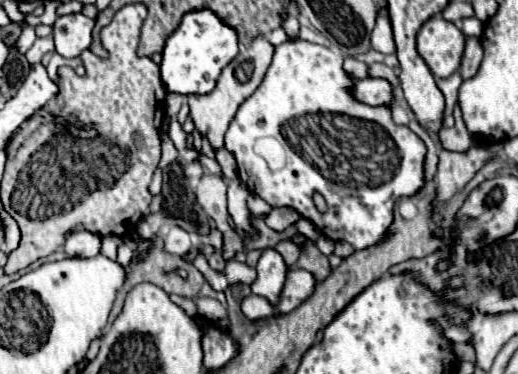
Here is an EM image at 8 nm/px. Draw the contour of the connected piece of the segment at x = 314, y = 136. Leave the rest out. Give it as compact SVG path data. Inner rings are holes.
M287 40L287 42L283 42L281 46L277 46L275 48L275 54L273 54L273 62L271 62L271 66L269 66L269 70L267 70L267 74L265 74L265 78L263 78L263 82L259 84L259 88L253 92L253 96L249 96L249 100L245 100L245 104L241 104L241 108L237 110L237 116L233 118L233 122L231 122L231 126L229 126L229 130L227 130L227 134L225 134L225 148L229 150L229 152L233 152L233 156L235 156L235 160L237 160L237 176L239 176L239 180L249 188L249 192L253 192L253 194L257 194L257 196L261 196L269 206L287 206L287 208L293 208L293 210L297 210L303 218L307 218L307 220L311 220L327 238L331 238L331 240L345 240L345 242L349 242L355 250L363 250L363 248L367 248L367 246L373 246L373 244L377 244L377 242L381 242L381 240L385 240L385 236L387 236L387 230L389 230L389 226L391 226L391 222L393 222L393 204L395 204L395 200L397 198L401 198L401 196L413 196L421 186L423 186L423 182L425 182L425 178L423 178L423 158L425 158L425 152L427 152L427 148L425 148L425 144L423 144L423 140L415 134L415 132L411 132L409 130L409 126L401 126L401 124L395 124L393 122L393 118L391 118L391 108L389 106L369 106L369 104L363 104L363 102L359 102L359 100L355 100L353 96L351 96L351 92L349 92L349 88L353 86L353 80L345 74L345 70L343 70L343 54L339 52L339 50L331 50L331 48L325 48L325 46L319 46L319 44L311 44L311 42L305 42L305 40ZM329 128L335 128L335 134L339 134L339 130L337 128L347 128L347 140L341 140L341 138L337 138L337 136L331 136L329 134ZM335 184L337 186L345 186L347 188L347 196L343 198L343 196L339 196L337 194L337 188L335 188ZM315 192L319 192L323 198L325 198L325 202L327 202L327 206L329 206L329 210L325 212L325 214L321 214L321 212L317 212L317 208L315 208L315 204L313 204L313 194Z

